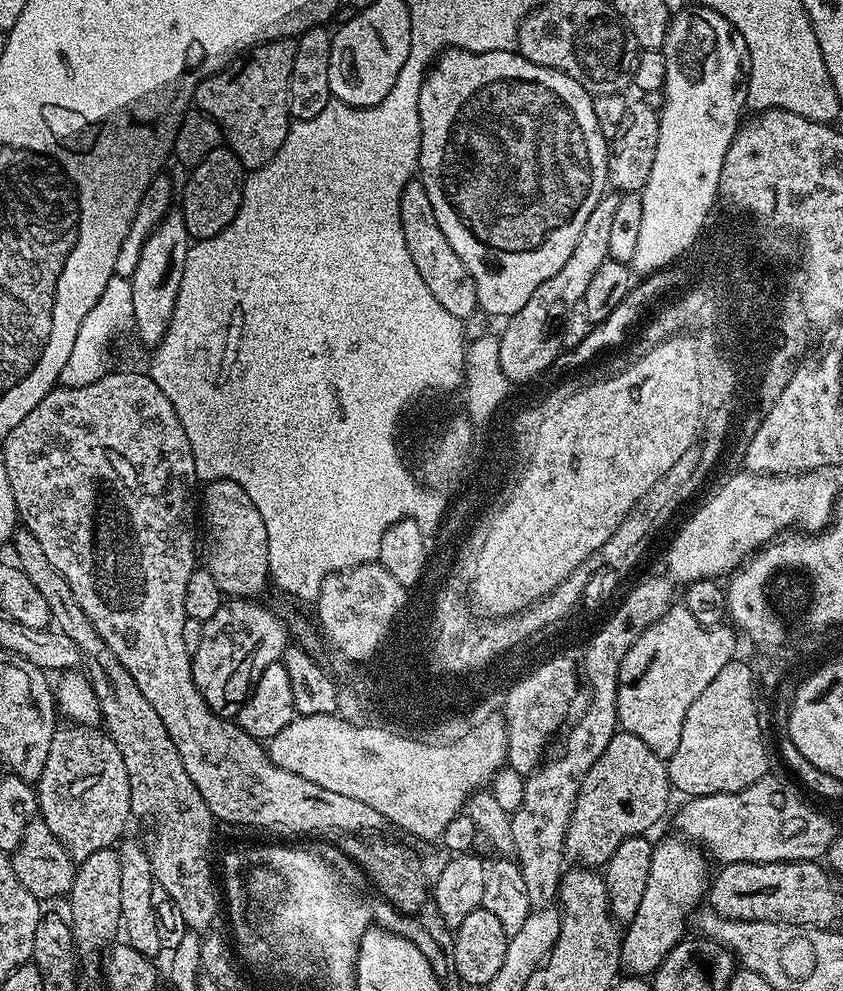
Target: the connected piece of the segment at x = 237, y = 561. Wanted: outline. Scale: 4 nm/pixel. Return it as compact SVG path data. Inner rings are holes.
M213 480L202 494L202 518L208 528L209 571L223 595L232 598L256 598L270 582L268 575L268 531L261 512L248 493L233 480Z

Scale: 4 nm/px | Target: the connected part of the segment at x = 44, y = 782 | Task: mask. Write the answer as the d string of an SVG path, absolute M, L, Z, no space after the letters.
M68 722L65 725L65 728L64 725L57 727L50 742L50 754L46 754L46 766L38 781L38 816L46 822L46 826L50 826L50 834L62 842L73 861L79 862L90 858L90 854L97 850L113 847L125 835L124 827L132 812L134 793L127 776L126 763L122 760L122 751L107 731L91 724Z

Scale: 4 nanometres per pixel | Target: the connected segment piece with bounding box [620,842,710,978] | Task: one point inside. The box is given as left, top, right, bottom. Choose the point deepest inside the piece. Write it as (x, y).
(679, 878)

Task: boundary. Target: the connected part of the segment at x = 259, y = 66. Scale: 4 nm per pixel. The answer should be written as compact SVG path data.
M291 39L265 40L263 44L248 49L228 67L217 72L215 76L208 77L196 88L195 107L216 121L223 143L231 148L245 169L255 170L263 164L269 164L286 142L286 134L290 127L288 87L290 74L294 70L295 53L296 45Z

